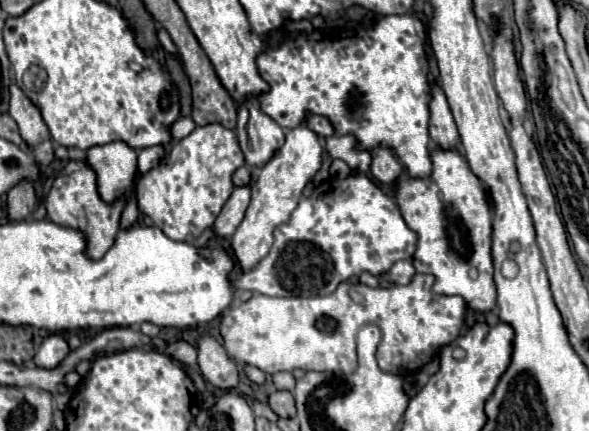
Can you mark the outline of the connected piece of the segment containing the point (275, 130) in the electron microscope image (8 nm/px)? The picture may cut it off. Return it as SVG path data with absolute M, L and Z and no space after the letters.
M248 96L238 106L236 134L246 164L252 166L250 170L254 172L258 172L270 160L270 156L282 146L284 140L284 130L258 108L254 96Z

